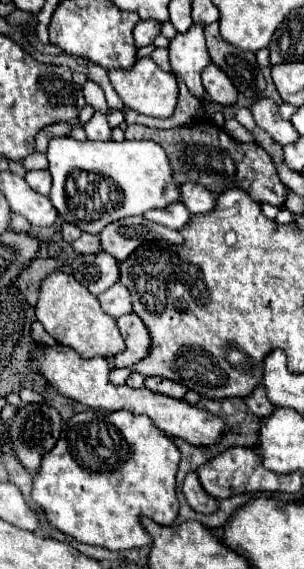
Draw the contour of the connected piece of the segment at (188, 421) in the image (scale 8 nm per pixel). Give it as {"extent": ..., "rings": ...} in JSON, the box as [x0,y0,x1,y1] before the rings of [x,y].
{"extent":[35,346,225,446],"rings":[[[51,346],[35,354],[35,368],[41,370],[45,374],[45,378],[49,380],[49,384],[61,392],[67,398],[73,398],[85,406],[91,408],[103,408],[103,410],[129,410],[131,414],[145,414],[151,420],[155,420],[155,424],[167,434],[167,436],[175,436],[175,438],[183,438],[185,442],[193,444],[193,446],[213,446],[221,440],[221,436],[225,434],[225,420],[205,412],[197,406],[191,406],[185,400],[175,400],[169,398],[165,394],[155,394],[147,388],[129,388],[127,384],[123,386],[115,386],[109,380],[109,364],[105,358],[97,356],[97,358],[81,358],[73,348],[67,346]]]}

